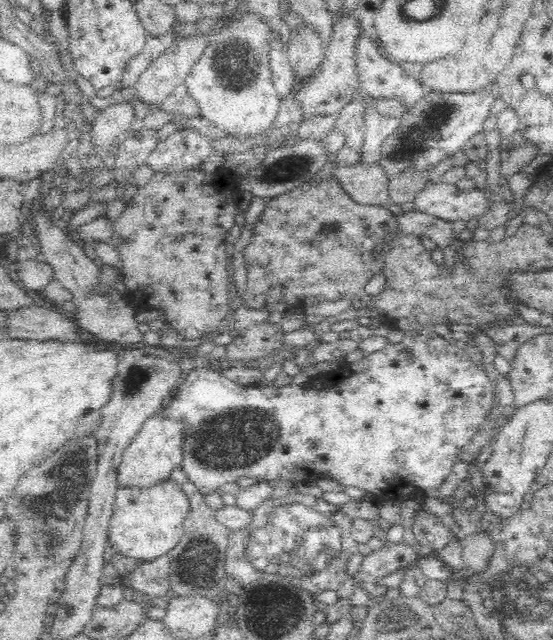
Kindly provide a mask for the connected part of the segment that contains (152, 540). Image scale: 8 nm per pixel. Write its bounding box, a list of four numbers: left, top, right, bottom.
[108,479,190,561]

